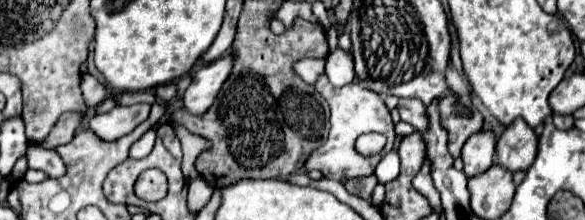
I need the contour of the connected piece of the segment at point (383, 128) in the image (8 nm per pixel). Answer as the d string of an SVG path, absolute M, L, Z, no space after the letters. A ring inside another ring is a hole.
M322 73L320 77L318 77L318 81L314 83L314 89L328 101L328 105L330 105L330 111L332 111L332 115L330 115L330 135L328 135L328 139L326 139L326 143L322 145L322 147L318 147L318 149L314 149L312 153L310 153L310 157L306 159L306 169L308 171L312 171L312 169L318 169L324 177L328 177L328 179L336 179L336 181L346 181L346 179L352 179L352 177L364 177L364 175L372 175L374 173L374 169L376 169L376 165L378 165L378 161L382 159L382 155L386 153L386 151L382 151L382 153L378 153L378 155L372 155L372 157L362 157L362 155L358 155L356 153L356 149L354 149L354 141L360 137L360 135L364 135L364 133L372 133L372 131L376 131L376 133L382 133L382 135L386 135L386 145L384 147L388 147L388 151L392 149L392 145L394 145L394 123L392 123L392 117L390 117L390 111L386 109L386 105L384 105L384 101L374 93L374 91L370 91L370 89L366 89L364 85L360 85L360 83L350 83L350 85L346 85L346 87L334 87L330 81L328 81L328 77L326 77L326 73Z

